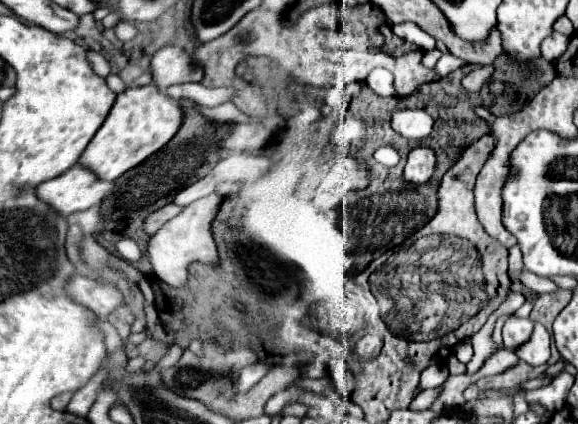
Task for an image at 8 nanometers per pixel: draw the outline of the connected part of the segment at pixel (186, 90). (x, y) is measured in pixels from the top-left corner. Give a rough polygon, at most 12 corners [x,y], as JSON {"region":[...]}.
{"region":[[175,84],[165,92],[175,100],[189,98],[199,106],[219,106],[233,88]]}

